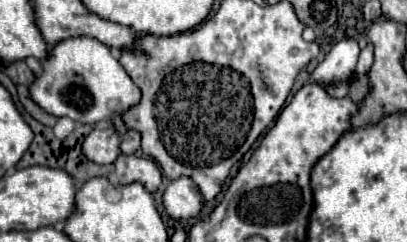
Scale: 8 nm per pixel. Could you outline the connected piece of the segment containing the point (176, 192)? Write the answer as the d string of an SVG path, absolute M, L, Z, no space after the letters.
M180 177L166 187L164 207L174 219L192 219L202 211L202 195L190 177Z

